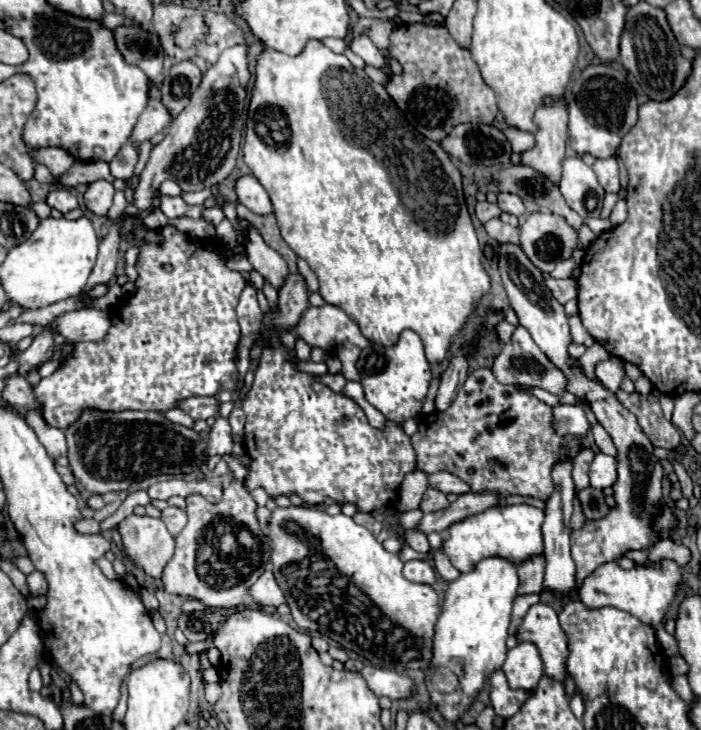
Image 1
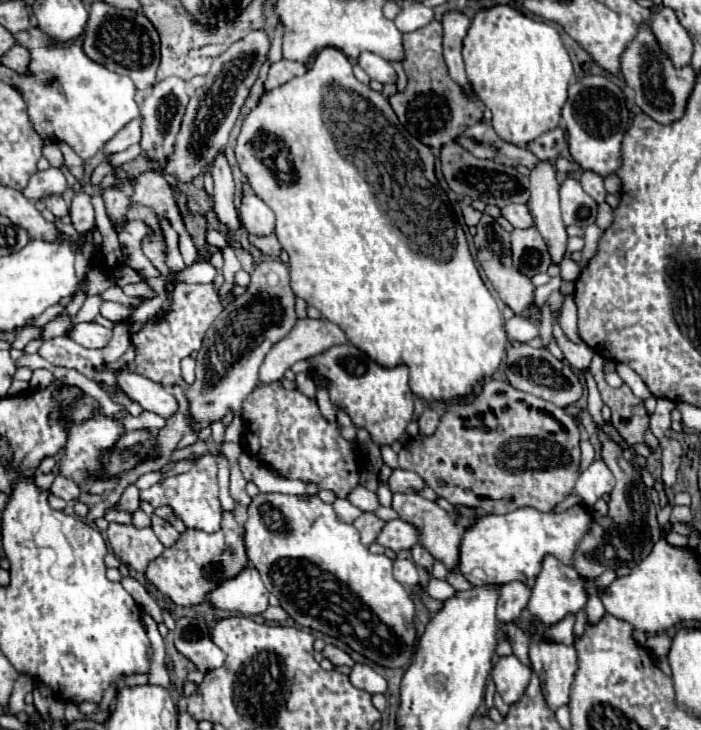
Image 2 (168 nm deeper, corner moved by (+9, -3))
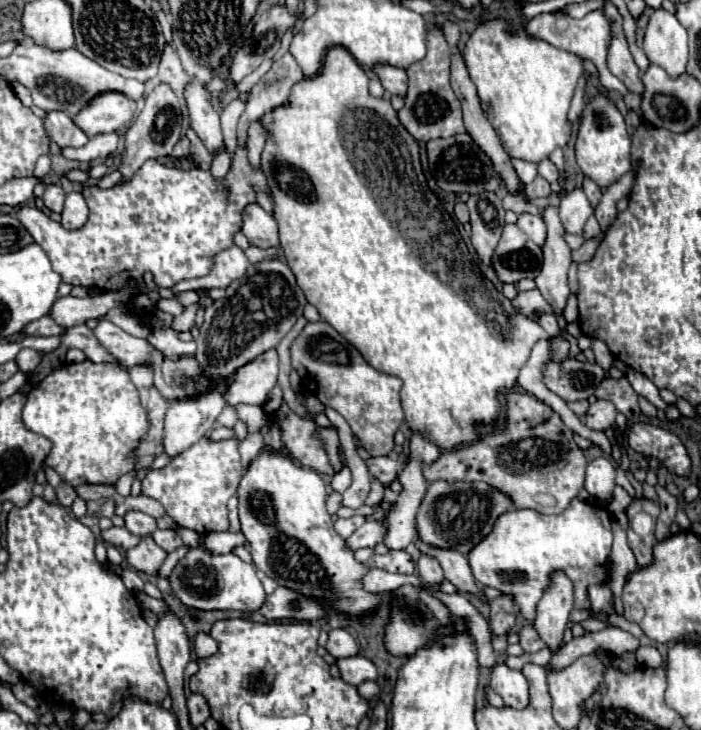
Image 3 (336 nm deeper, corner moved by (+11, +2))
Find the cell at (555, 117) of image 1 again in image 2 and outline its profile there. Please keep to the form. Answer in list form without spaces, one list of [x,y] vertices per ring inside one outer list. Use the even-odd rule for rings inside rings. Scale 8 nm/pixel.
[[[539,160],[537,166],[531,168],[531,200],[529,210],[535,222],[535,228],[547,240],[547,248],[551,252],[553,262],[561,262],[565,254],[567,234],[565,224],[559,212],[559,182],[555,178],[555,166],[549,160]]]

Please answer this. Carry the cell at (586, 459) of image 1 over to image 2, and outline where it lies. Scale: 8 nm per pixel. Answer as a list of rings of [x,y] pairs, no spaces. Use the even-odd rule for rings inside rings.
[[[581,442],[581,464],[579,464],[579,472],[583,472],[591,462],[593,462],[593,446],[591,442]]]

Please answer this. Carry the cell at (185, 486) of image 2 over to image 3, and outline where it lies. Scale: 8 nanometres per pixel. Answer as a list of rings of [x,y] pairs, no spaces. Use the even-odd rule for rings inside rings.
[[[203,437],[163,469],[149,471],[143,479],[143,495],[157,499],[179,527],[193,529],[199,535],[207,535],[211,531],[227,531],[227,501],[235,495],[241,475],[243,465],[239,455],[239,441],[213,441]]]

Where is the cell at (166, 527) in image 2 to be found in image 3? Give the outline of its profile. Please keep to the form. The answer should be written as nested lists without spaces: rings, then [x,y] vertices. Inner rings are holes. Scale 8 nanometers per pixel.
[[[157,529],[157,531],[153,533],[153,539],[155,539],[155,543],[157,543],[159,547],[163,547],[167,553],[171,553],[171,551],[175,551],[177,547],[183,545],[183,543],[181,543],[181,537],[175,533],[175,529],[165,529],[165,531]]]

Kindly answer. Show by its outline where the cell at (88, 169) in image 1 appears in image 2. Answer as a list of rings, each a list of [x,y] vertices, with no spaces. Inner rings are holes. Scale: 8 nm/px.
[[[49,168],[49,170],[37,172],[35,176],[31,176],[29,186],[23,190],[23,194],[31,200],[39,200],[51,194],[63,194],[67,188],[69,184],[63,172],[59,168]]]

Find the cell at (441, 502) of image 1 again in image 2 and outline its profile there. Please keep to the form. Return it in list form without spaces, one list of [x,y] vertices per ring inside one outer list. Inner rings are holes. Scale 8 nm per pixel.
[[[395,494],[393,496],[393,510],[399,514],[401,520],[409,522],[409,524],[415,524],[421,532],[421,540],[419,544],[423,544],[433,558],[441,560],[447,570],[455,568],[457,566],[457,558],[459,558],[459,540],[461,540],[461,534],[463,530],[455,524],[455,520],[437,504],[437,502],[431,502],[419,494]]]

